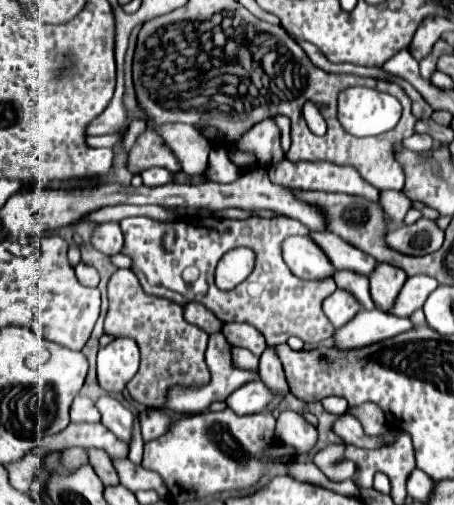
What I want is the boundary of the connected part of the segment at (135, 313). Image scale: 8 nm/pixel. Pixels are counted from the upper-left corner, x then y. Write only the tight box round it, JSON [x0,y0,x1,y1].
[104,269,210,407]

